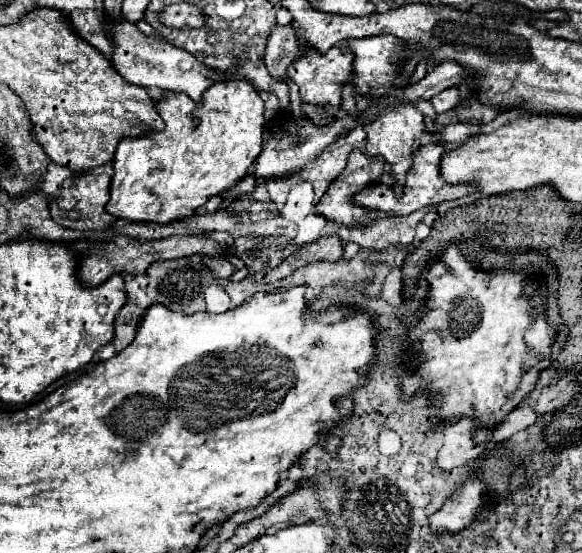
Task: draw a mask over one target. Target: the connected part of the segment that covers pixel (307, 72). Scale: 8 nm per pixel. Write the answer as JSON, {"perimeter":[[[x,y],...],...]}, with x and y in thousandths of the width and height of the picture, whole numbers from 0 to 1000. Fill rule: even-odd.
{"perimeter":[[[586,74],[572,81],[562,96],[548,96],[541,89],[527,89],[521,99],[514,99],[497,121],[493,139],[514,157],[517,183],[534,190],[555,190],[569,208],[576,208],[586,193],[586,161],[589,150],[603,154],[607,143],[607,96],[596,81],[596,74]]]}

